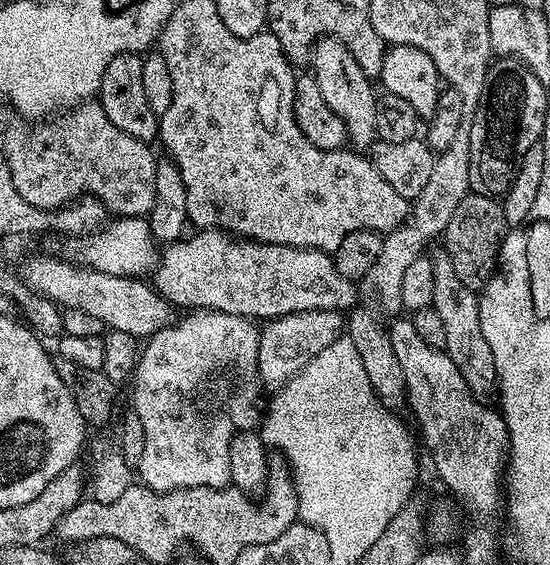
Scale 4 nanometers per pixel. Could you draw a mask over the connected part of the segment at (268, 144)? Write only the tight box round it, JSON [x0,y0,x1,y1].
[159,18,411,252]

